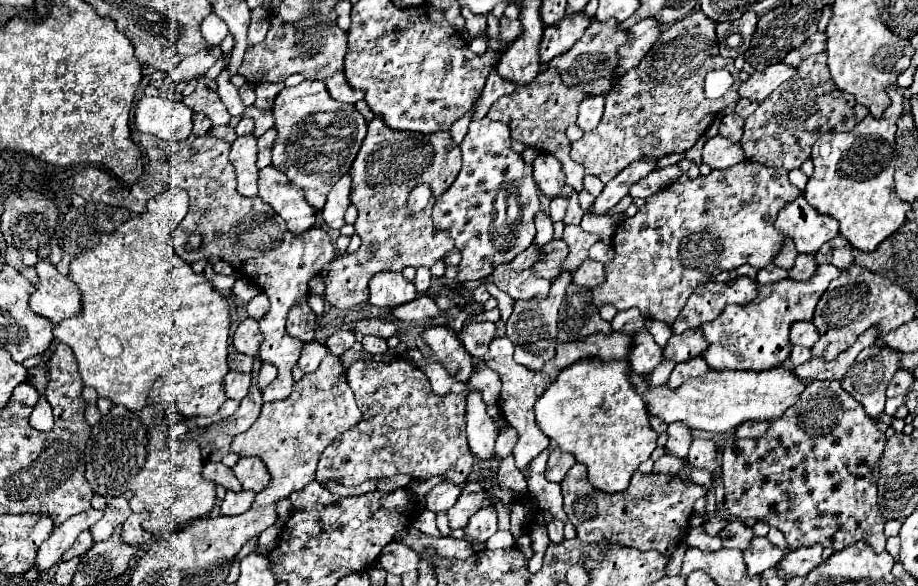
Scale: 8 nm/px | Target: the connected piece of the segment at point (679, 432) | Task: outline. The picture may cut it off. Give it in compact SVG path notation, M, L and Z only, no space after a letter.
M680 421L673 422L668 425L667 429L667 445L665 449L679 459L687 459L689 447L692 442L691 430Z

